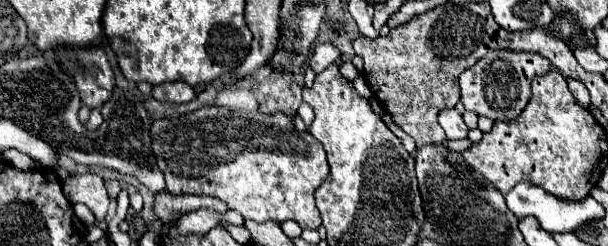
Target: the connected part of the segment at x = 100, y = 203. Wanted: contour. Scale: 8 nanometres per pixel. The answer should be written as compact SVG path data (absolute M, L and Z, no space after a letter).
M75 175L67 179L67 185L63 183L63 193L71 203L83 203L87 205L97 221L103 221L109 209L109 195L103 185L103 179L99 175Z

